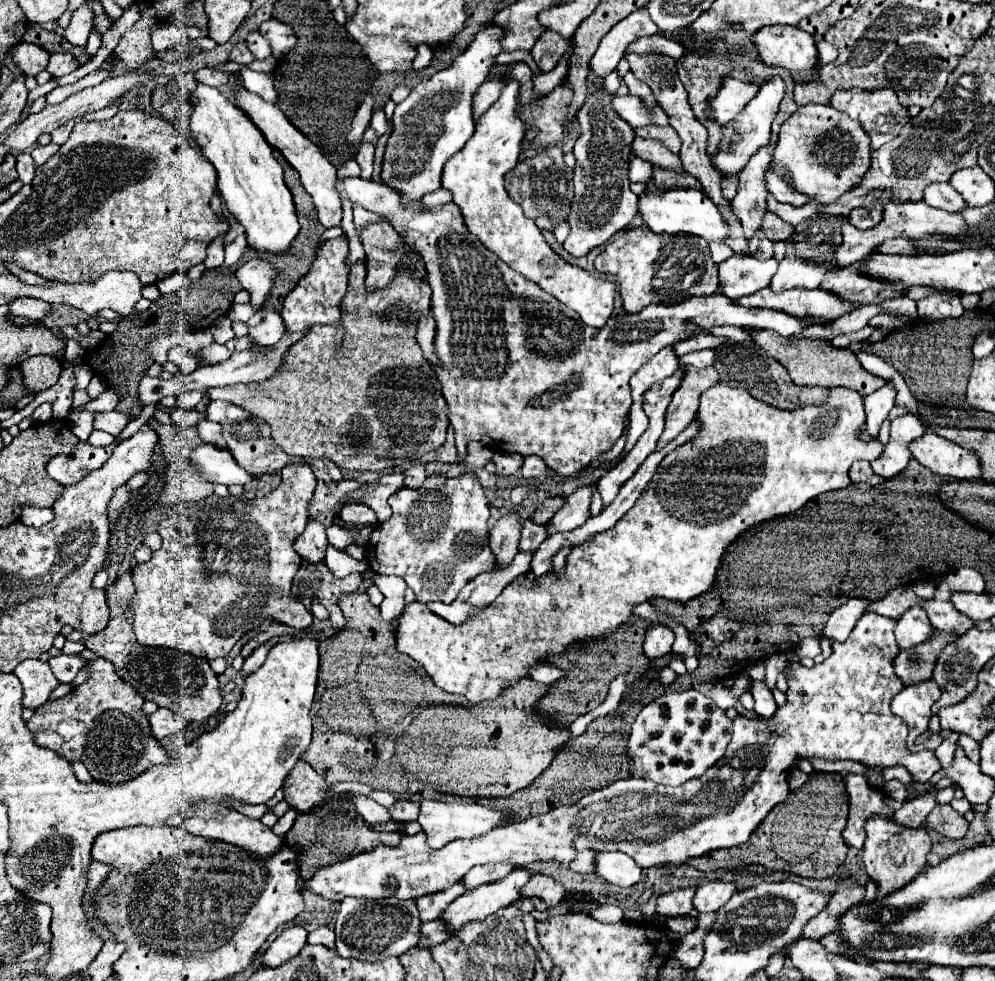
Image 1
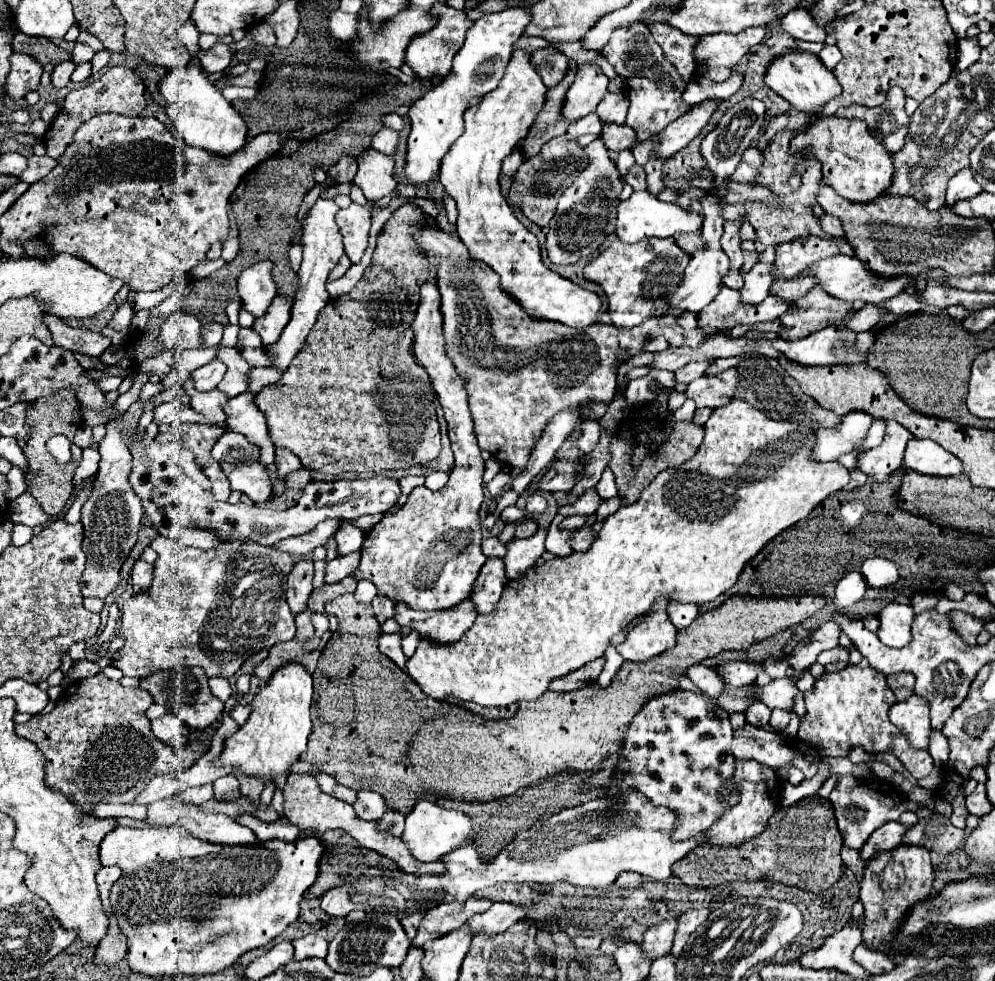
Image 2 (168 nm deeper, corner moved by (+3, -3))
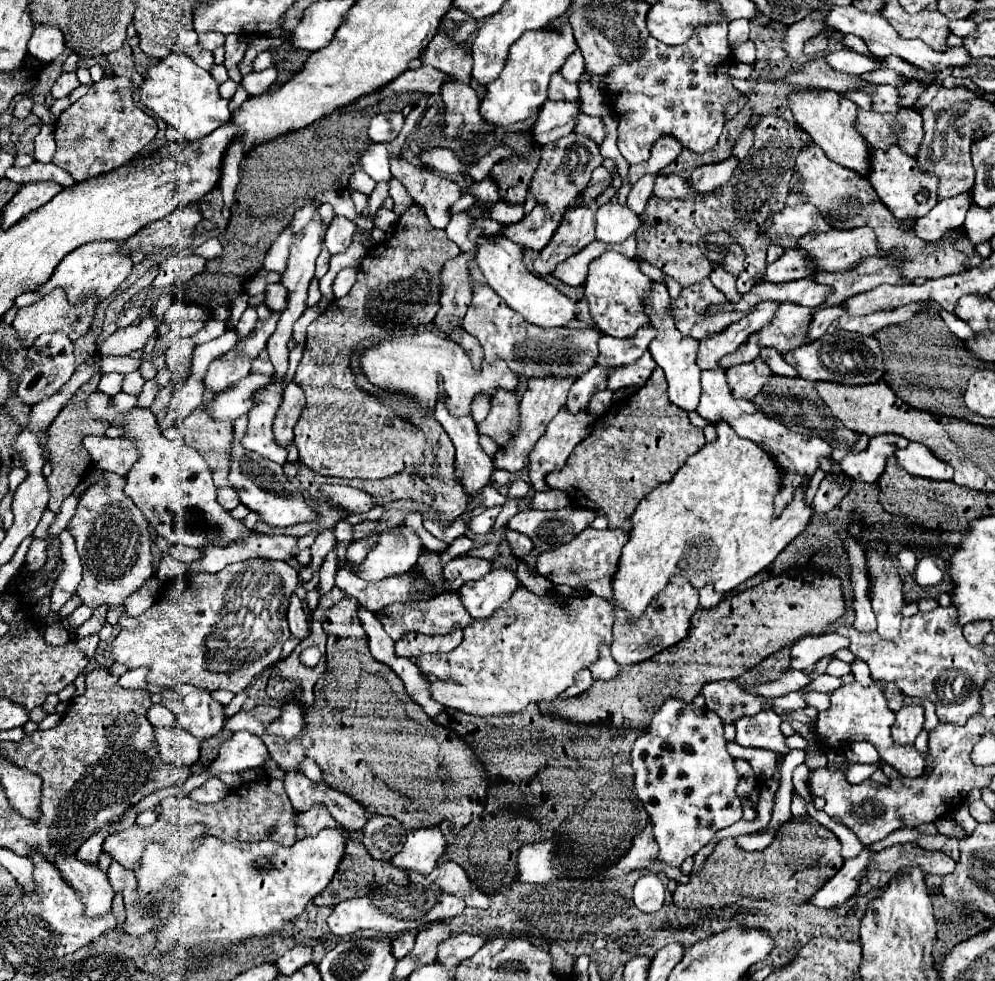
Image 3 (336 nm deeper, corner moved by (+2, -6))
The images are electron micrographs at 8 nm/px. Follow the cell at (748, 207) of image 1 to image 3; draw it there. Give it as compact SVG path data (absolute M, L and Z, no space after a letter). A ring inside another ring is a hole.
M721 265L711 273L711 277L709 277L709 279L715 283L715 287L717 287L719 291L723 291L723 293L725 293L725 297L727 297L731 303L737 303L737 299L741 299L741 295L743 295L743 293L739 293L739 291L737 291L737 287L735 287L737 277L733 277L731 273L727 273Z

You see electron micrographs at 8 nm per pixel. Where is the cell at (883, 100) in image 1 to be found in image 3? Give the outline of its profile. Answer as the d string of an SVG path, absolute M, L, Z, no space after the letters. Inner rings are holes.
M901 107L897 113L883 115L859 109L855 127L871 147L883 149L889 139L889 145L899 145L911 157L917 155L919 143L923 139L921 115L909 107Z

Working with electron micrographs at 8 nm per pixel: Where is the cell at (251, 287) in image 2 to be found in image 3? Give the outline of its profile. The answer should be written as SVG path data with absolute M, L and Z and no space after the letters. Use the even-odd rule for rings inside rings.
M281 283L267 285L263 305L267 305L269 311L281 311L281 307L285 307L285 289L281 289Z

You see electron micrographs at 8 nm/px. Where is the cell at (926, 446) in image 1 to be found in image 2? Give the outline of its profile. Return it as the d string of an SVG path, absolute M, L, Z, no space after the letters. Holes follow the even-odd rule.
M912 438L904 452L904 466L930 476L954 476L962 472L960 460L932 440Z

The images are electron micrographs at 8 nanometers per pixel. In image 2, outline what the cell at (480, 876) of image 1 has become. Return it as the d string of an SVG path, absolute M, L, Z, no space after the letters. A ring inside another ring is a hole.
M468 898L464 904L458 902L448 902L448 904L440 904L432 910L428 910L420 922L418 934L412 940L414 948L420 948L424 942L446 936L448 932L454 932L456 928L460 928L470 916L486 912L490 908L490 900L476 900L476 898Z

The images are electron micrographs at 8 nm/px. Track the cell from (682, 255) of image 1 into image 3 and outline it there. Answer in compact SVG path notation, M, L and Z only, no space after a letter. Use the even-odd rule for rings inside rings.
M605 251L601 257L591 261L585 279L585 297L591 305L591 315L599 331L611 337L631 337L649 319L645 313L645 297L651 291L651 279L643 275L637 259L629 259L615 251Z

